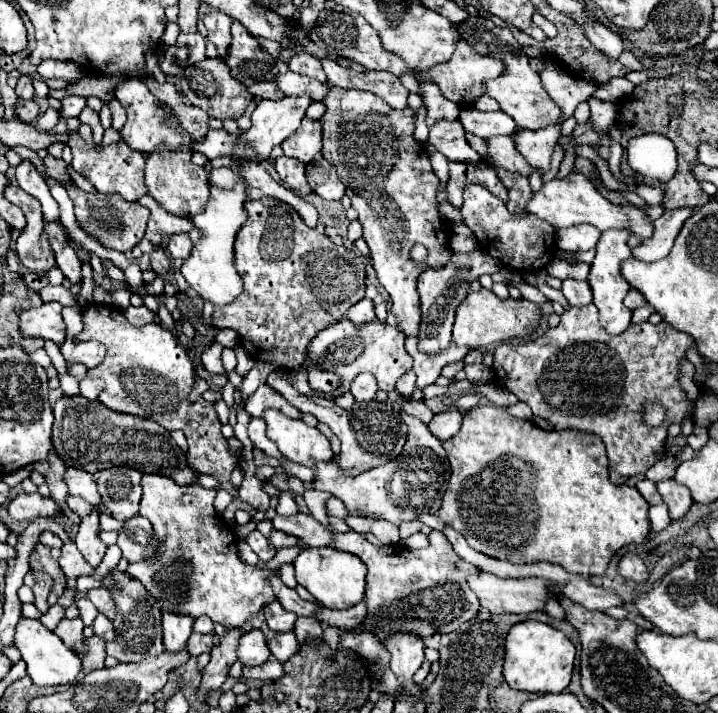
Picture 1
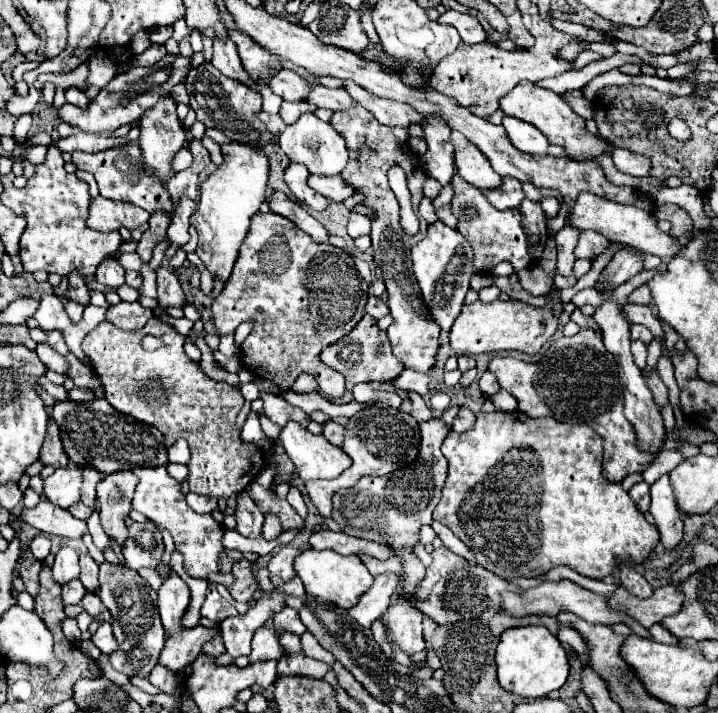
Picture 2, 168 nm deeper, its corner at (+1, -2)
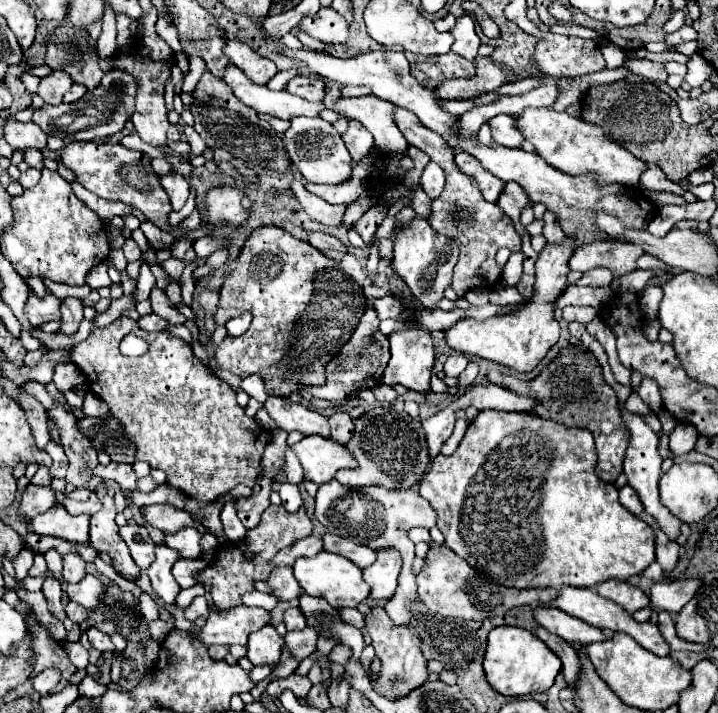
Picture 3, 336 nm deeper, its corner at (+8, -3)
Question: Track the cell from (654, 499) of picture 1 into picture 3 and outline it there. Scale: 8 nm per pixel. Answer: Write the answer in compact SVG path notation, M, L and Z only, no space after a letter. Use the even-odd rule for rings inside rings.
M624 485L620 489L620 499L618 499L628 511L632 511L636 517L644 515L644 507L640 505L640 499L636 497L636 491L630 487L630 485Z

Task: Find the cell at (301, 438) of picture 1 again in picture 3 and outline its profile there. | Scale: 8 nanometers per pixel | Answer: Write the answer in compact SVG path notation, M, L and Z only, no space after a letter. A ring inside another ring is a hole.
M308 435L302 441L298 441L292 449L304 467L304 475L314 483L322 485L332 481L336 471L358 467L352 453L344 447L346 445L336 443L334 439Z

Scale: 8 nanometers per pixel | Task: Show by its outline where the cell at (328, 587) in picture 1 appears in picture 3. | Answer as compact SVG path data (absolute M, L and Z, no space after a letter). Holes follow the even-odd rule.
M320 551L314 557L300 557L294 563L294 575L306 595L324 597L334 609L356 607L370 595L370 585L362 579L362 569L358 569L352 561L344 559L342 555L330 551Z

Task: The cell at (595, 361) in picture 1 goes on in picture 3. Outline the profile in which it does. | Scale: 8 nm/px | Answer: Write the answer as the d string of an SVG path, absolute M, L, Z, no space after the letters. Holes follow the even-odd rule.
M576 347L564 349L558 355L558 359L552 361L530 383L522 383L514 377L506 377L498 371L488 373L488 379L492 383L504 383L516 393L526 393L526 395L536 397L540 401L540 405L532 413L542 419L552 419L556 423L564 423L566 427L588 429L594 435L596 451L598 451L596 475L600 479L604 479L606 483L614 483L618 479L618 475L622 473L622 463L624 463L624 453L626 453L626 447L630 441L630 433L620 415L614 389L604 381L602 369L590 353L584 353Z

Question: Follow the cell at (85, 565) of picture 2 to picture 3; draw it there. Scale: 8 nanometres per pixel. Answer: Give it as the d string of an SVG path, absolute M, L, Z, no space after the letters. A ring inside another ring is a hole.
M86 575L80 583L76 585L68 585L66 589L70 601L82 605L84 609L98 609L100 601L102 601L102 595L104 595L104 585L98 577L92 577L92 575Z

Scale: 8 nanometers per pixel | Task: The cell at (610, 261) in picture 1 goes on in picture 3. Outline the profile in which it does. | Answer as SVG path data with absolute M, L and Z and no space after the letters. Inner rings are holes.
M622 407L620 411L622 411L622 417L624 417L624 421L626 421L626 425L632 433L630 445L626 449L626 461L624 461L624 473L628 477L628 485L638 493L638 497L644 505L644 511L656 519L658 527L668 535L668 539L676 541L676 537L680 535L680 525L682 523L668 509L664 509L664 505L660 503L660 495L658 495L658 479L662 475L662 469L660 469L662 457L658 455L658 435L642 421L640 413L632 413L626 407Z

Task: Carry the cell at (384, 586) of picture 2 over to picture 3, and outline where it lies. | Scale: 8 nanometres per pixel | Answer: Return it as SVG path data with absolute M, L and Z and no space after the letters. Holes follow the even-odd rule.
M396 549L376 551L376 561L372 567L364 569L364 581L372 587L372 599L390 599L398 585L398 573L402 567L400 553Z

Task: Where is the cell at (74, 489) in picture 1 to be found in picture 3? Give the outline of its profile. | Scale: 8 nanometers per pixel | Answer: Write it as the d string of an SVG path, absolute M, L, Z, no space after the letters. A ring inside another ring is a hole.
M28 485L20 499L18 515L24 523L30 523L38 513L46 513L56 503L56 495L50 487Z

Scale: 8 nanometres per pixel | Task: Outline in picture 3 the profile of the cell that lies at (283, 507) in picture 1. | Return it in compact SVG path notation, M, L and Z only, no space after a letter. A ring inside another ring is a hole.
M282 483L278 487L278 493L280 493L280 499L282 499L282 505L292 513L296 509L300 509L302 505L302 497L300 497L300 491L298 491L298 485L292 485L292 483Z

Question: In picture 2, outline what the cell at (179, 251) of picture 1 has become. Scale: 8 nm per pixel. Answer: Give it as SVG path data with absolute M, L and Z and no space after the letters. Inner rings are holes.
M187 196L181 198L181 204L173 214L167 230L167 240L171 246L185 246L189 242L189 216L195 212L195 208L197 204L193 200L189 200Z

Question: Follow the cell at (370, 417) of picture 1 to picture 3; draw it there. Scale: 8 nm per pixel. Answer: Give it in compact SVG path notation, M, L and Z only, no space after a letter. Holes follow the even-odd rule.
M384 411L380 415L372 415L372 413L362 415L360 419L356 419L354 437L346 447L356 457L360 467L352 471L336 473L336 481L352 489L370 487L370 485L380 485L386 489L410 489L424 477L430 465L422 423L420 419L414 419L408 413Z

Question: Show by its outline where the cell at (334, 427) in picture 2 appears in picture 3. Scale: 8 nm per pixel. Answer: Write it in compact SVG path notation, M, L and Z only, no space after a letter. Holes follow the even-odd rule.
M338 411L334 415L328 417L330 421L330 431L332 431L332 439L340 441L340 443L348 443L348 439L354 433L354 421L350 419L350 415L346 411Z

